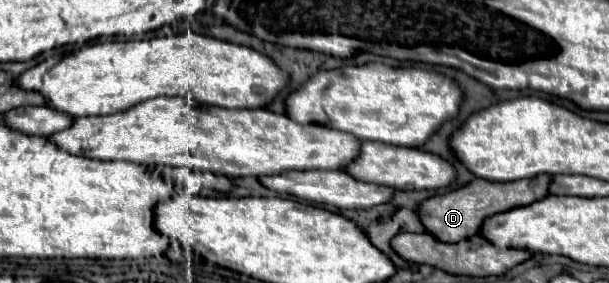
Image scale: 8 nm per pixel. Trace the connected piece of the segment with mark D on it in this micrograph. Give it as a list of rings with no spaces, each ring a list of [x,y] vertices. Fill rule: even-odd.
[[[547,174],[527,178],[527,180],[515,180],[515,182],[489,182],[489,180],[477,178],[471,184],[457,188],[449,194],[433,196],[425,200],[419,208],[419,216],[427,232],[435,232],[435,236],[447,242],[461,242],[475,236],[489,216],[495,216],[497,212],[505,212],[517,206],[527,206],[535,200],[549,196],[551,180],[553,176],[547,176]]]

